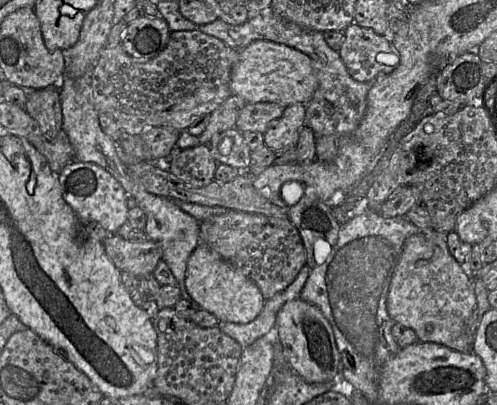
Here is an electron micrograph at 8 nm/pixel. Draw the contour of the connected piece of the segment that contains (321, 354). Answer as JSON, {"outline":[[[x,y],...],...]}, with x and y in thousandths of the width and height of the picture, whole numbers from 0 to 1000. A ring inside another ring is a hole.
{"outline":[[[596,736],[575,746],[561,765],[555,785],[555,837],[571,862],[571,879],[590,914],[616,943],[670,943],[688,926],[686,879],[678,862],[668,805],[646,765],[634,753]]]}

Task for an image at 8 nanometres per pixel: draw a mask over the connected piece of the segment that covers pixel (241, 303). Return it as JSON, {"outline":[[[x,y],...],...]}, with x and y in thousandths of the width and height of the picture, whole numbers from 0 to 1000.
{"outline":[[[410,598],[398,602],[378,640],[372,706],[404,760],[443,793],[501,798],[521,778],[533,748],[515,699]]]}

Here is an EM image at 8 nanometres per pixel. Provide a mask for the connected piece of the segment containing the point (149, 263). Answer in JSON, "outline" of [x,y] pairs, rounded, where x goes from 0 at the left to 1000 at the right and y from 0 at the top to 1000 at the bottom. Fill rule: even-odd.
{"outline":[[[219,578],[207,610],[211,627],[239,669],[254,669],[276,684],[306,677],[328,632],[322,600],[302,590],[264,598],[237,578]]]}

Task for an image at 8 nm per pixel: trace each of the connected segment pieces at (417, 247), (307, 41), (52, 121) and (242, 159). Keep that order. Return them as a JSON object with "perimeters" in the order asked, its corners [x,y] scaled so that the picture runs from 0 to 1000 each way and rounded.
{"perimeters":[[[[845,565],[817,590],[789,677],[777,758],[791,793],[835,817],[843,842],[944,869],[964,802],[952,689],[905,627],[897,580]]],[[[328,2],[316,7],[316,22],[322,42],[328,44],[344,79],[396,74],[416,86],[443,96],[461,116],[485,126],[513,99],[539,99],[563,109],[573,109],[586,119],[602,123],[624,141],[630,173],[638,193],[638,217],[628,244],[616,257],[614,306],[632,326],[634,346],[640,336],[666,333],[690,336],[710,328],[722,311],[738,262],[738,232],[748,215],[751,200],[722,202],[712,198],[692,153],[688,151],[682,128],[666,121],[650,91],[650,79],[618,74],[598,59],[586,57],[551,32],[545,17],[531,20],[523,30],[501,27],[501,47],[485,62],[463,62],[445,47],[437,47],[419,59],[392,59],[372,42],[360,27],[358,2]]],[[[115,215],[58,225],[50,272],[76,304],[93,343],[109,343],[125,321],[127,284]]],[[[467,316],[433,331],[412,358],[439,402],[499,417],[505,370],[479,319]]]]}

